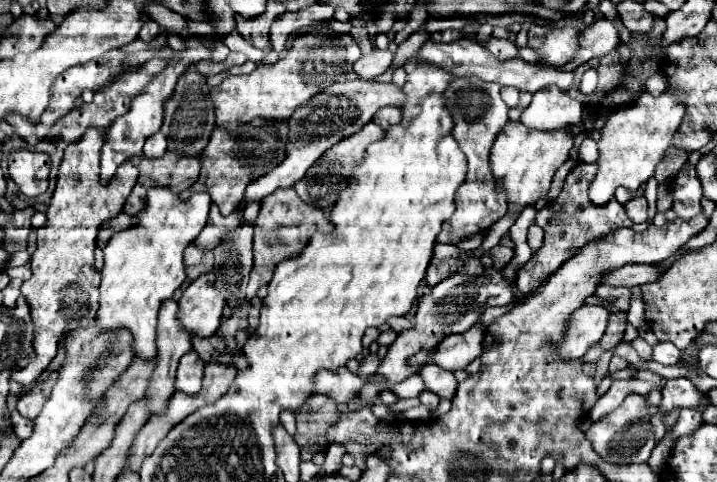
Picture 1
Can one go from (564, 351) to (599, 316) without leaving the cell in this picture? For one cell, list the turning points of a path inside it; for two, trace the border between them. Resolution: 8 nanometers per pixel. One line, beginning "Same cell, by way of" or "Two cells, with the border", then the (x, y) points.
Same cell, by way of (572, 337)

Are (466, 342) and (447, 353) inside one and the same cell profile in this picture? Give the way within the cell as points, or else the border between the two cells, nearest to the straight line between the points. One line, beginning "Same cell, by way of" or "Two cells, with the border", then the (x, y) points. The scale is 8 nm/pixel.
Same cell, by way of (456, 352)

